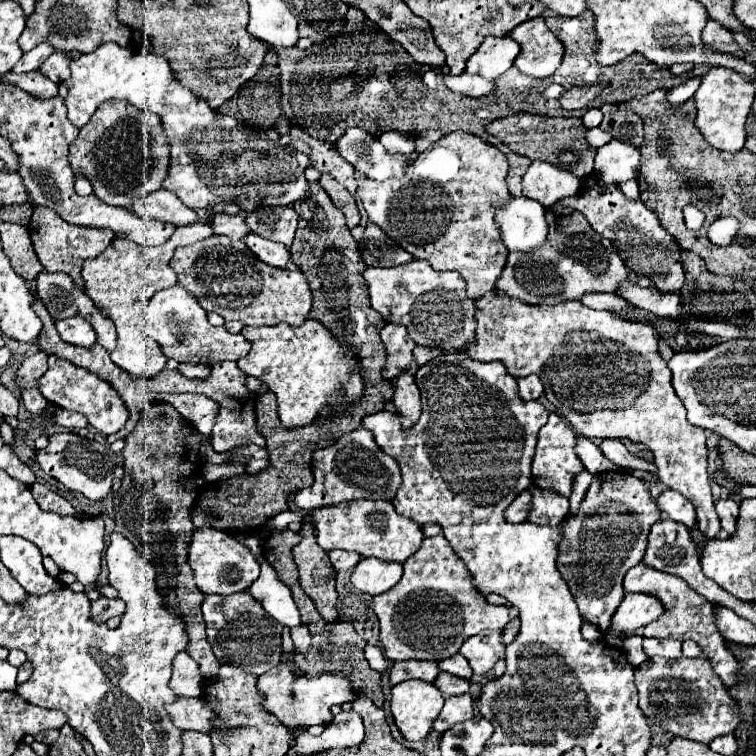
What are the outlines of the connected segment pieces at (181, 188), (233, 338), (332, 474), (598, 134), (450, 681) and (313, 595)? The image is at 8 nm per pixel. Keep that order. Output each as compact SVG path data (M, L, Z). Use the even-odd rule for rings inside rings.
M100 43L92 53L84 53L70 61L70 79L60 83L60 97L68 107L68 119L82 127L94 115L94 111L106 99L124 99L140 109L152 111L162 119L164 131L168 135L172 163L164 189L174 191L190 209L214 209L218 203L238 203L240 209L248 211L258 209L258 205L292 205L302 197L310 197L310 185L304 177L304 171L310 167L310 157L296 151L294 145L288 145L290 139L278 135L274 129L258 129L250 123L240 123L236 117L220 115L214 111L206 99L194 95L188 87L180 85L174 77L168 59L154 53L132 53L118 43Z
M180 285L156 291L150 303L144 307L144 317L144 333L158 341L168 359L176 359L178 363L202 363L210 367L220 361L238 361L250 351L250 343L244 339L244 335L232 335L226 331L226 327L210 325L206 311L198 305L194 295Z
M360 427L352 433L346 433L346 437L340 437L334 445L316 451L312 457L312 469L316 477L314 485L300 489L294 497L294 505L306 511L360 497L392 501L402 481L398 463L382 453L378 445L374 445L374 437L370 437L370 431Z
M596 127L596 129L590 129L588 131L588 141L590 141L590 145L592 147L602 147L604 143L608 143L608 141L612 141L610 139L610 133L606 133L606 131L602 131L600 127Z
M440 671L434 685L442 691L444 697L450 697L450 695L462 695L462 693L468 693L470 689L470 681L462 681L460 677L454 677L446 671Z
M304 523L300 531L302 539L292 549L294 561L300 571L300 587L314 601L316 609L326 621L336 621L336 599L338 593L334 589L336 569L332 567L328 553L320 549L316 537L312 533L312 523Z

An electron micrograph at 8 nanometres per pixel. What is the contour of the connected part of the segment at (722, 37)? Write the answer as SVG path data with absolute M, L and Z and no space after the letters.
M708 17L706 27L702 29L702 43L704 43L706 49L710 49L710 51L728 53L728 55L738 57L738 59L744 57L744 51L736 45L732 33L730 33L726 27L722 27L720 23L716 23L714 19L710 19L710 17Z

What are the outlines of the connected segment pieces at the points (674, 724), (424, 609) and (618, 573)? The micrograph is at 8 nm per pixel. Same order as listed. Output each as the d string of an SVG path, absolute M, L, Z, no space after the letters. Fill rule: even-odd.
M678 657L674 661L652 659L636 669L636 687L640 693L642 713L664 733L674 737L710 743L718 735L732 733L738 725L738 705L728 695L724 683L714 673L708 657Z
M446 537L424 539L422 547L406 559L404 575L394 589L374 597L374 613L380 621L380 643L390 661L422 659L442 661L458 653L462 643L484 631L504 629L510 621L508 607L488 605L482 595L470 585L470 573L458 555L452 551Z
M614 471L614 473L594 475L592 485L588 487L588 491L582 499L580 509L564 521L562 537L560 537L560 543L558 543L558 559L556 559L558 571L568 581L568 587L570 587L574 599L578 603L582 619L596 623L600 627L600 631L604 633L604 641L608 645L622 647L622 639L610 637L610 633L606 633L606 629L610 627L610 617L614 615L614 609L620 605L620 601L624 597L622 579L624 579L624 575L628 573L630 567L634 567L642 561L642 553L646 549L650 527L658 519L660 519L660 509L656 507L656 501L650 497L650 491L646 489L646 485L638 477L634 477L632 473Z

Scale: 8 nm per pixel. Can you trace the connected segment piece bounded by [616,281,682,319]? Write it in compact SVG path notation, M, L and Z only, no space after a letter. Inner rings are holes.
M624 281L618 285L616 295L622 297L624 301L628 301L630 305L644 309L644 311L652 311L660 317L670 317L676 319L680 317L682 305L680 305L680 297L676 293L662 293L656 287L640 287L632 281Z

